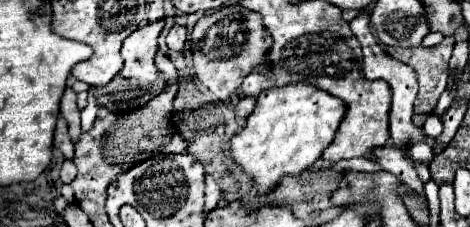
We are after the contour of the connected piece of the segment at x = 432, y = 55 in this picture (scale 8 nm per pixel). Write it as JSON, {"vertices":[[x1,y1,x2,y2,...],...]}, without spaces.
{"vertices":[[444,38,440,44,432,46,432,48,394,48,394,46,386,46,386,52,412,66,416,70,418,76,418,98,414,102,414,112,424,114,424,112,432,112,432,108,436,106,440,94,446,88,446,80,448,80,448,60,452,56,452,48,454,48,454,38]]}

